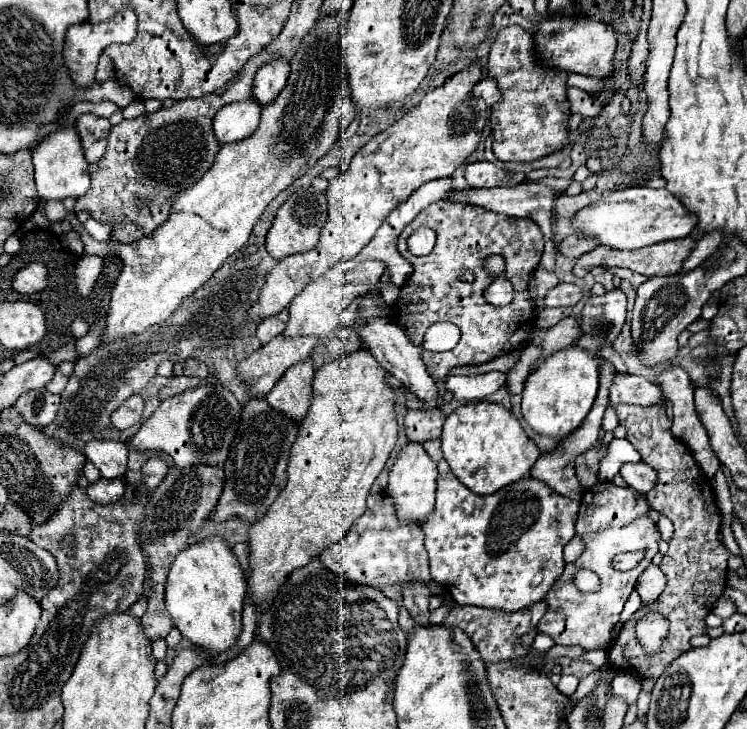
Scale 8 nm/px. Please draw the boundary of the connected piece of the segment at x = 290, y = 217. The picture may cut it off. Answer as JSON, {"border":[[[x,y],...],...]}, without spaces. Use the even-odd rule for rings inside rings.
{"border":[[[313,186],[303,188],[295,192],[279,210],[273,220],[273,226],[267,234],[267,252],[275,258],[281,260],[289,254],[299,254],[307,252],[319,242],[319,232],[327,220],[327,198],[323,192],[317,192]]]}

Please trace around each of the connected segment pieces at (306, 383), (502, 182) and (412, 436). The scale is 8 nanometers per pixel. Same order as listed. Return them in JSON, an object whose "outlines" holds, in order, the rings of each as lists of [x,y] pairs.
{"outlines":[[[[311,358],[293,364],[267,394],[267,402],[273,408],[285,412],[287,416],[293,416],[293,420],[301,422],[311,404],[313,374],[315,374],[315,366]]],[[[481,160],[467,164],[465,178],[471,188],[493,188],[493,186],[517,186],[523,182],[525,174],[513,174],[497,168],[487,160]]],[[[439,408],[433,412],[421,410],[407,410],[405,414],[405,432],[411,442],[425,442],[441,436],[441,424],[445,422],[447,414]]]]}

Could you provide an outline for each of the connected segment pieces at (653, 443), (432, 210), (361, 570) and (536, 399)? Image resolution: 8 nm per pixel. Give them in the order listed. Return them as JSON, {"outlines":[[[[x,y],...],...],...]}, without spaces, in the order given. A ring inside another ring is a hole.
{"outlines":[[[[619,404],[615,406],[619,424],[627,428],[627,440],[641,454],[643,462],[657,470],[659,482],[653,492],[647,494],[647,502],[653,510],[665,514],[673,526],[675,534],[669,542],[669,552],[663,556],[659,568],[667,576],[667,586],[661,592],[659,600],[649,606],[640,607],[629,622],[623,624],[619,638],[609,648],[609,664],[615,670],[635,670],[641,678],[657,680],[663,674],[663,668],[673,662],[677,656],[691,648],[689,640],[695,634],[705,634],[705,616],[711,612],[713,604],[721,598],[723,586],[727,582],[727,558],[729,550],[717,542],[719,534],[719,516],[713,498],[709,480],[697,462],[689,454],[687,446],[671,434],[671,420],[665,414],[665,406],[641,408]],[[648,610],[655,610],[669,620],[669,634],[659,652],[647,654],[639,640],[635,638],[635,622]]],[[[439,200],[427,206],[401,232],[397,246],[401,256],[411,262],[413,274],[401,288],[397,300],[401,304],[395,306],[393,314],[395,324],[399,324],[405,330],[405,334],[415,346],[423,344],[423,334],[435,322],[447,320],[461,330],[461,342],[457,344],[457,348],[449,352],[423,352],[423,354],[471,356],[473,360],[469,364],[485,364],[493,358],[509,354],[515,348],[521,348],[523,338],[527,338],[533,330],[533,308],[527,298],[527,282],[543,254],[543,234],[539,226],[533,224],[533,220],[497,216],[495,212],[481,212],[481,208],[465,208],[465,204],[449,204],[449,200]],[[419,226],[433,228],[437,234],[435,248],[427,256],[413,256],[407,250],[407,238]],[[491,254],[507,256],[507,278],[513,282],[515,288],[513,302],[503,308],[495,308],[483,300],[483,290],[491,282],[491,276],[485,270],[485,260]],[[463,270],[475,272],[473,284],[459,280],[459,274]]],[[[385,492],[367,496],[367,510],[363,516],[359,516],[353,522],[349,534],[327,548],[319,560],[327,570],[343,576],[347,582],[371,586],[377,590],[387,590],[393,586],[401,588],[409,582],[431,582],[421,526],[399,520],[395,514],[395,504]]],[[[567,346],[553,352],[537,364],[537,368],[527,376],[523,390],[523,418],[527,424],[545,436],[555,438],[557,442],[569,434],[585,420],[599,386],[599,356],[589,354],[581,346]]]]}

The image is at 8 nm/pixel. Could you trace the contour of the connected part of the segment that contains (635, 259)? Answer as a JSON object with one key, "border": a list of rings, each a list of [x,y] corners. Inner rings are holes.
{"border":[[[687,236],[687,238],[681,238],[681,240],[667,240],[667,242],[659,242],[659,244],[653,244],[653,246],[645,246],[645,248],[639,248],[639,250],[615,250],[615,248],[609,248],[609,246],[597,246],[595,250],[583,254],[575,268],[573,268],[573,274],[577,278],[585,278],[591,268],[595,266],[621,266],[621,268],[631,268],[633,272],[639,272],[647,278],[655,278],[655,276],[675,276],[681,272],[681,266],[683,262],[687,260],[687,256],[691,254],[691,250],[695,248],[697,240],[693,236]]]}

